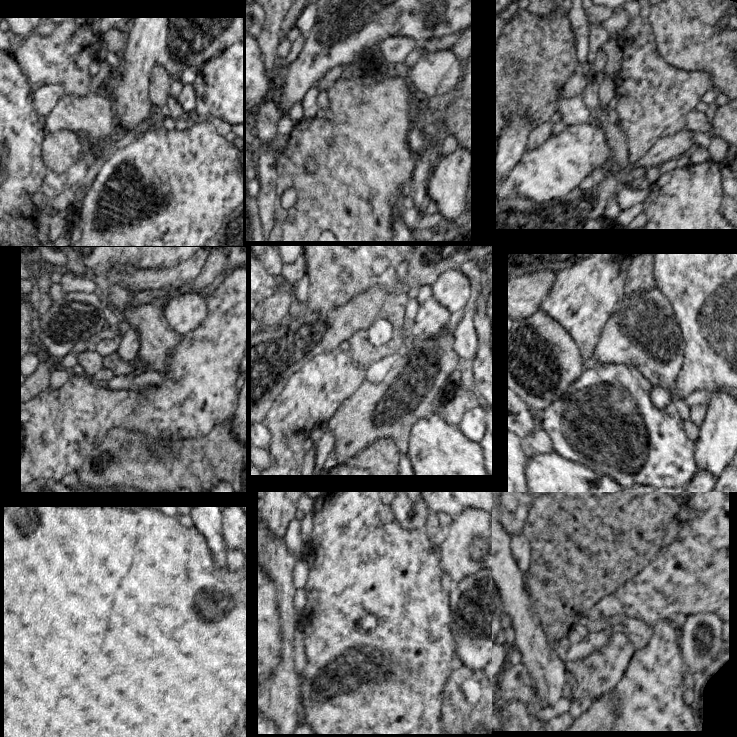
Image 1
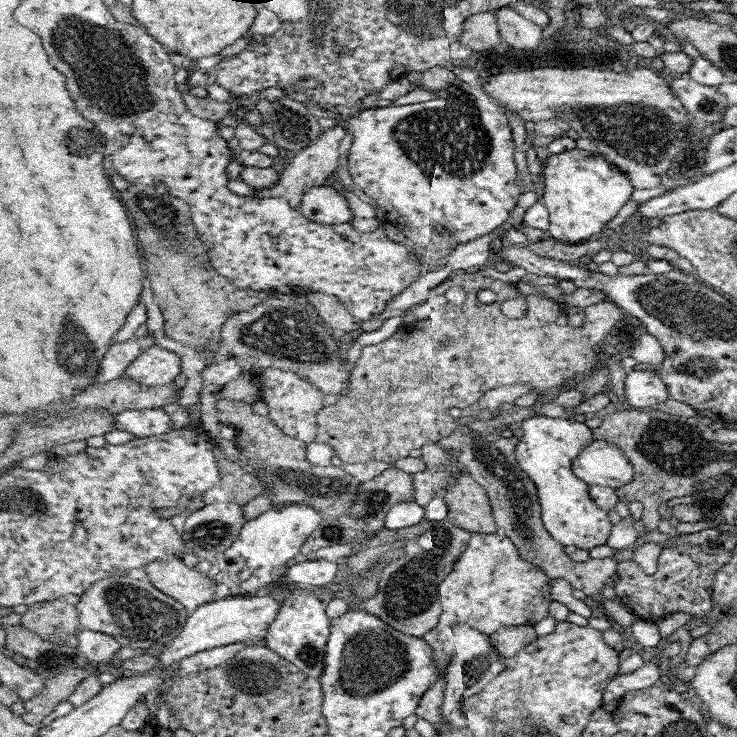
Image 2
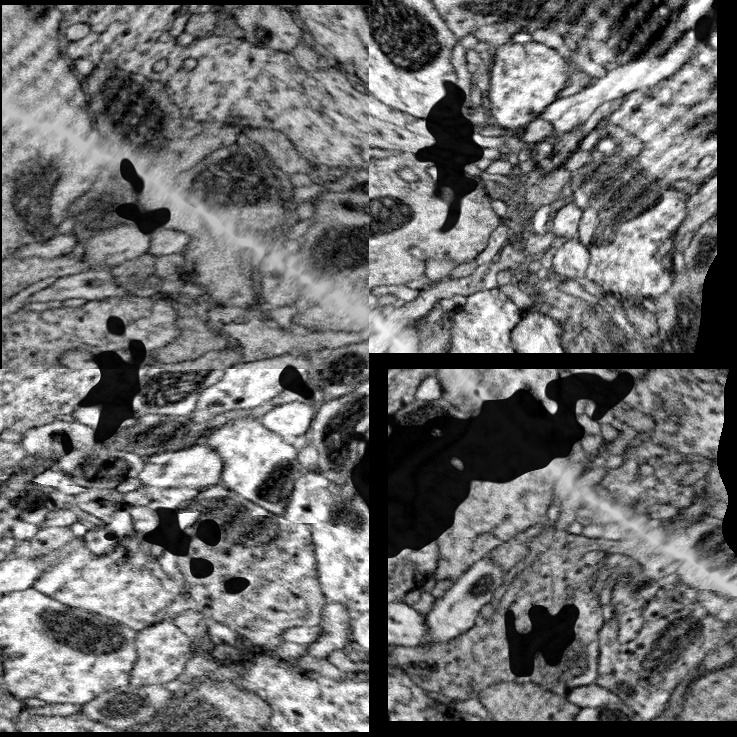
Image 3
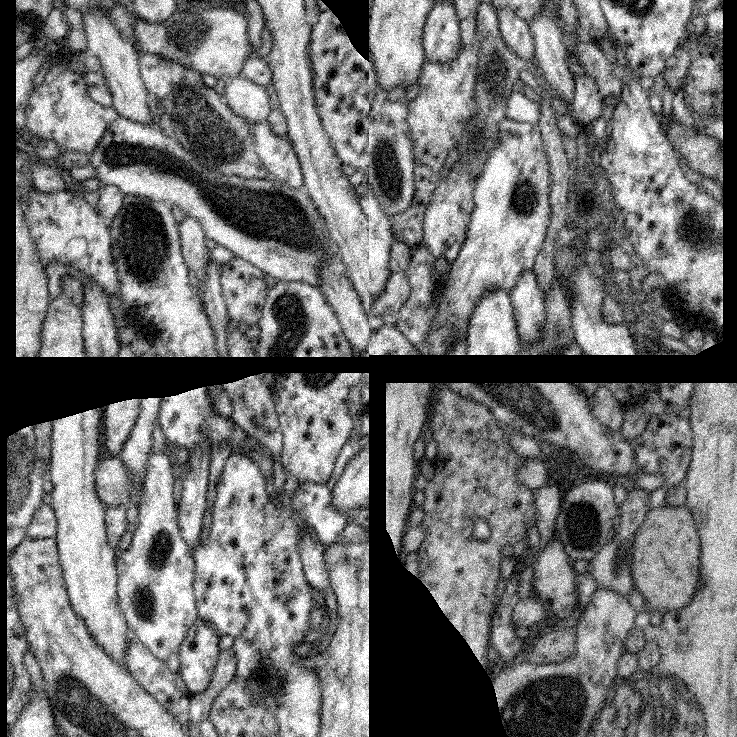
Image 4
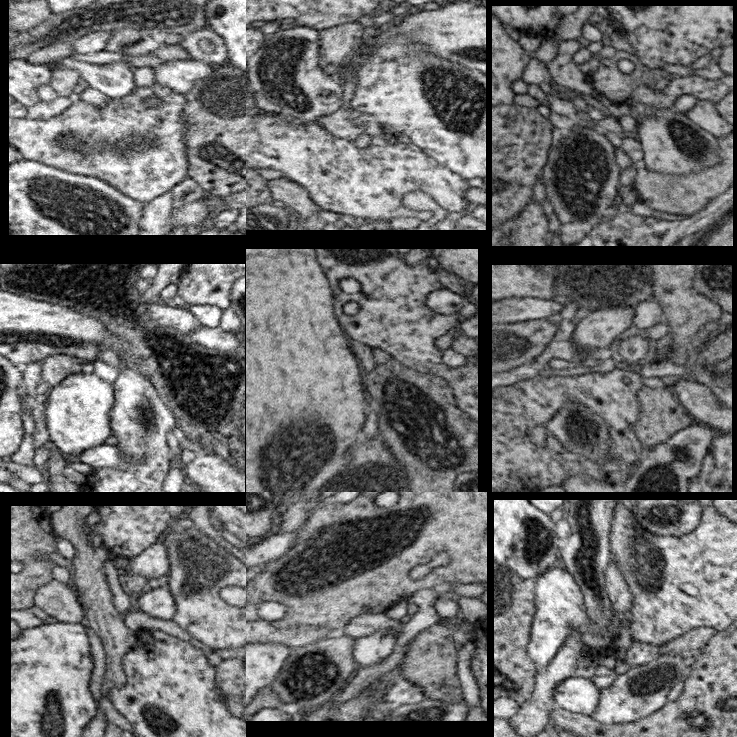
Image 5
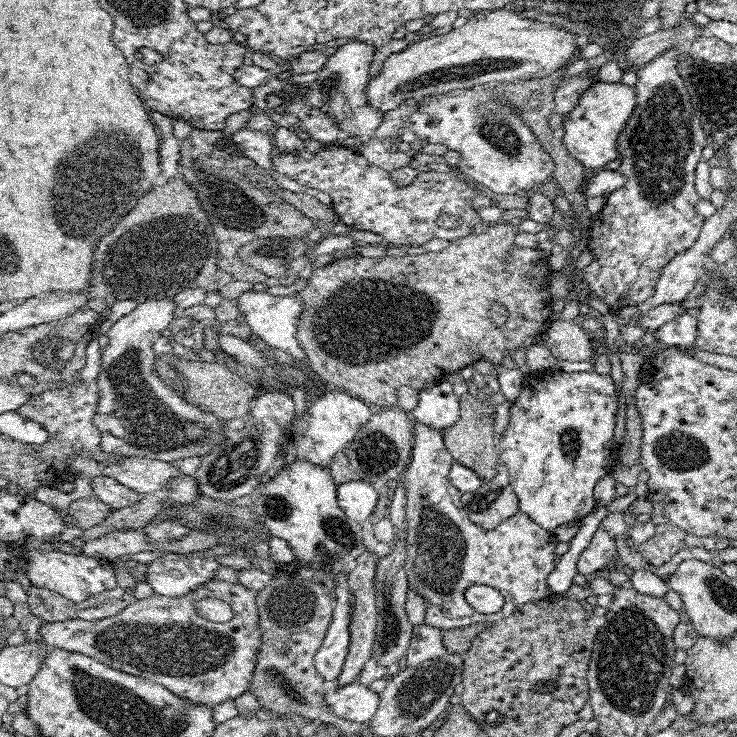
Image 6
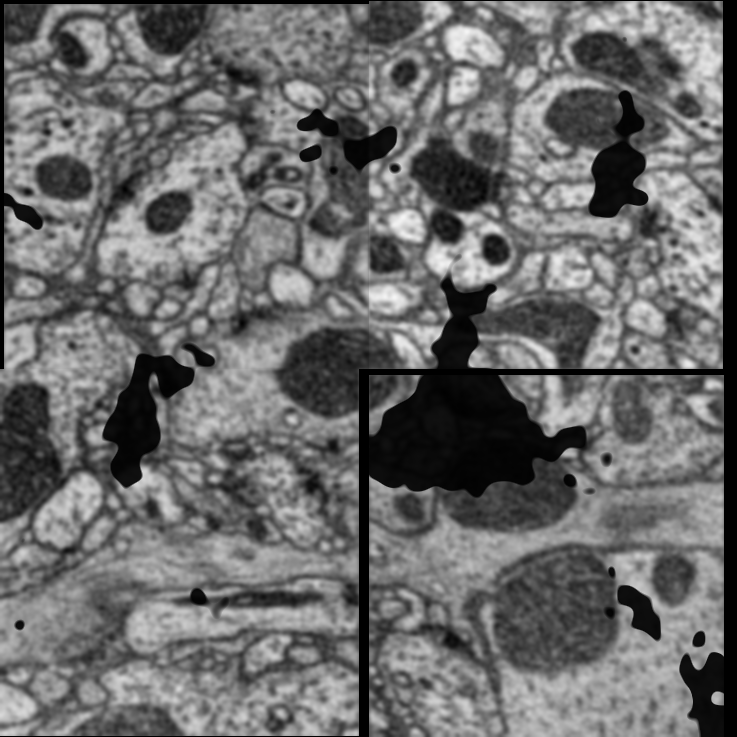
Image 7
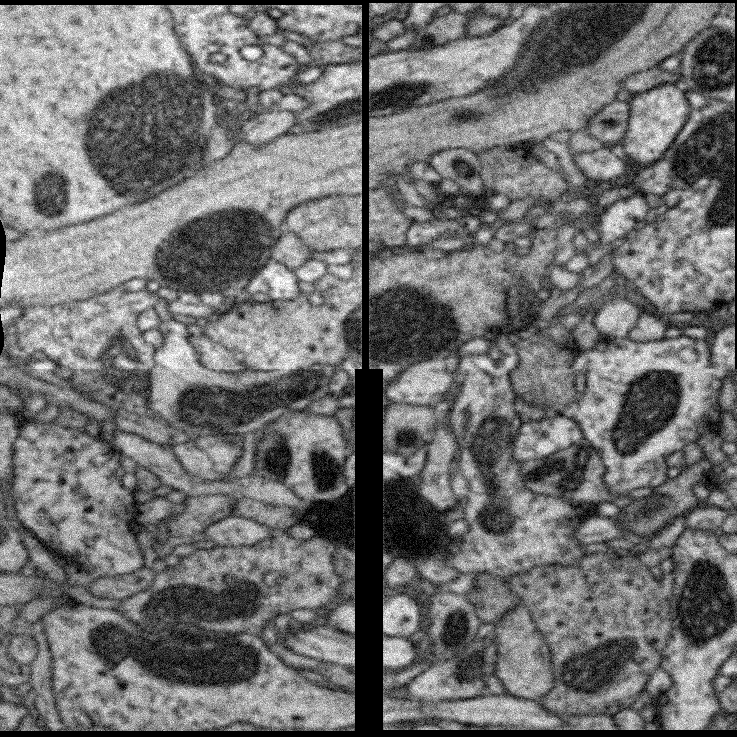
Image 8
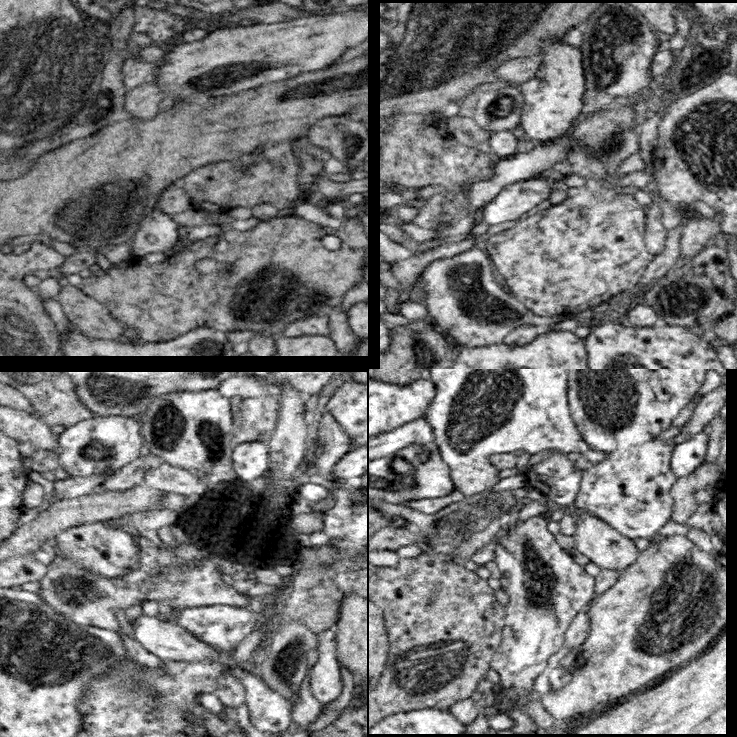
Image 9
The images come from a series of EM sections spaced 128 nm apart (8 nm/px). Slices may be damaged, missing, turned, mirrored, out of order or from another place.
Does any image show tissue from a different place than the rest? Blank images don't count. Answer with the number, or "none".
4

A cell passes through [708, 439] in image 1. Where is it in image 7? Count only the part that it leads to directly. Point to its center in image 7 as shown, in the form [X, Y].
[466, 42]

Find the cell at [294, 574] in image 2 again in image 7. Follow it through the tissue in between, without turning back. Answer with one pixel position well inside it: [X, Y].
[407, 224]

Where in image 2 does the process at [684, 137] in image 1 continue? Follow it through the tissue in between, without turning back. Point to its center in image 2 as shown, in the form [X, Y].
[515, 495]

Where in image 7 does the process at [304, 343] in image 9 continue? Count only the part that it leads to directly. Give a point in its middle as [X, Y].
[385, 298]

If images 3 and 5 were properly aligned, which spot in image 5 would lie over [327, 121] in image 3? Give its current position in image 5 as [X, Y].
[359, 178]

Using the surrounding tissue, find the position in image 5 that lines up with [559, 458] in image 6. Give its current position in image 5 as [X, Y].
[38, 703]

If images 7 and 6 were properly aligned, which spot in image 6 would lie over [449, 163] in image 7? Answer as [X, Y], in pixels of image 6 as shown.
[328, 579]

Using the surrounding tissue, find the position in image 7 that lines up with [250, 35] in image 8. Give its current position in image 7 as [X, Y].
[425, 699]

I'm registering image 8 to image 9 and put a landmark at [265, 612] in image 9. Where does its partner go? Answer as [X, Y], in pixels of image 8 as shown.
[419, 606]

